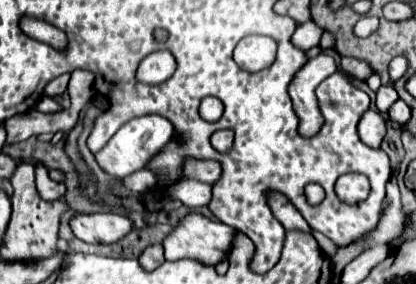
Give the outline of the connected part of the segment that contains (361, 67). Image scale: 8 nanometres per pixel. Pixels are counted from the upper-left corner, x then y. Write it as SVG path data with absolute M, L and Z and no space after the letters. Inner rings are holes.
M340 57L340 67L342 67L348 75L352 75L352 77L356 77L356 79L366 79L366 77L370 77L368 65L362 63L362 61L356 61L356 59L352 59L352 57Z

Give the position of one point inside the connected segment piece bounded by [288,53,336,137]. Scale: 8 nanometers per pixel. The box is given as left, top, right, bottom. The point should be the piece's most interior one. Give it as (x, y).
(302, 88)

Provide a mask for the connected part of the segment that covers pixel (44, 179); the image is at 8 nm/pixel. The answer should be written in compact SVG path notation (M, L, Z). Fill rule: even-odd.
M42 163L35 164L35 183L38 194L47 201L58 200L65 195L66 185L49 177L49 169Z

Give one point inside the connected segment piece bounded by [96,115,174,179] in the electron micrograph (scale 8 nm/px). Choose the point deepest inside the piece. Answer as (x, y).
(132, 147)

